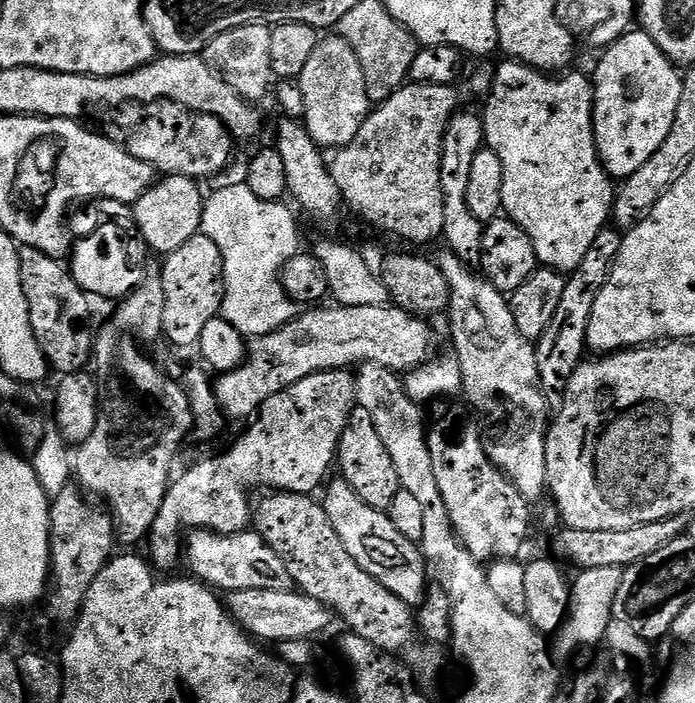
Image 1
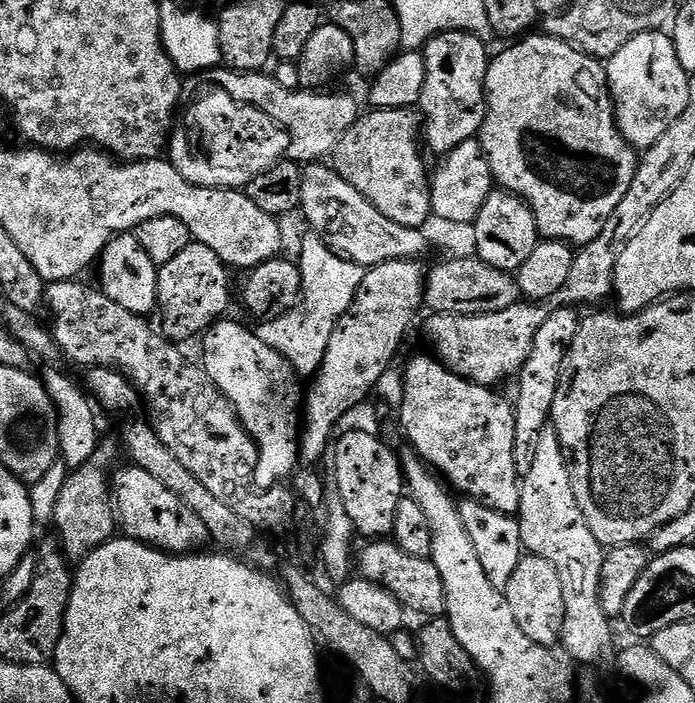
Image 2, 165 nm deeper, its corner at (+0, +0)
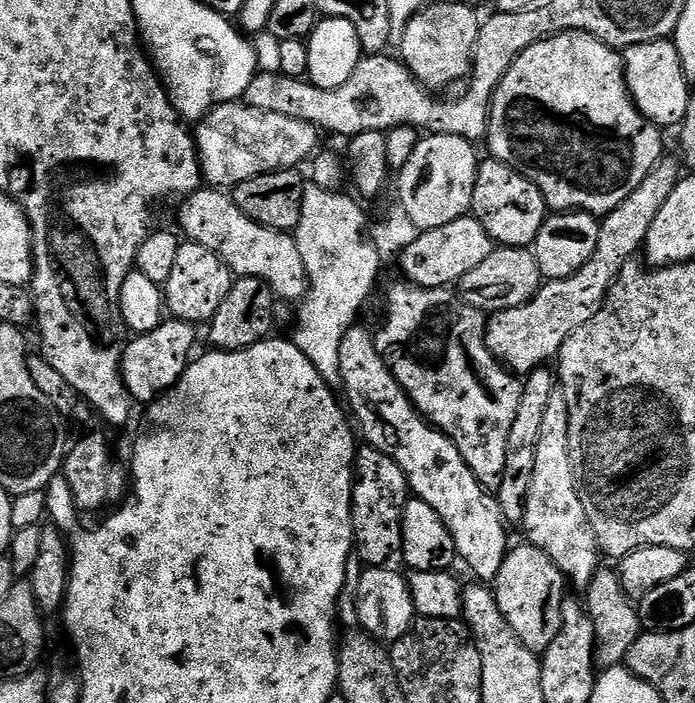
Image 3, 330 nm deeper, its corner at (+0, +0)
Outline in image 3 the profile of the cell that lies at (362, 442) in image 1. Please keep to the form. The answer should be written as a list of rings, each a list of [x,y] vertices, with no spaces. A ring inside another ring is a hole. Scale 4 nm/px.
[[[367,446],[357,451],[352,477],[352,539],[361,565],[387,565],[388,559],[400,552],[402,514],[409,498],[408,479],[394,458]]]

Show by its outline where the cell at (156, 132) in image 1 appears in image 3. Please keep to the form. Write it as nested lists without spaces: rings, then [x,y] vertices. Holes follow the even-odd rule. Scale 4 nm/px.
[[[243,102],[217,103],[212,111],[195,125],[194,135],[203,179],[217,190],[231,190],[237,184],[246,182],[258,174],[278,172],[282,168],[296,168],[317,151],[316,143],[322,139],[321,133],[313,124],[286,118],[286,114],[263,112]]]

